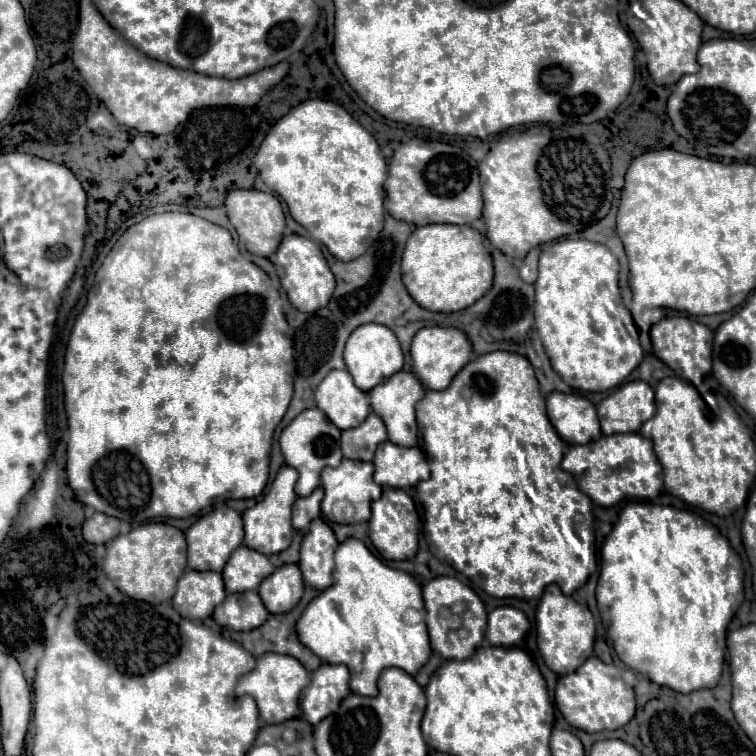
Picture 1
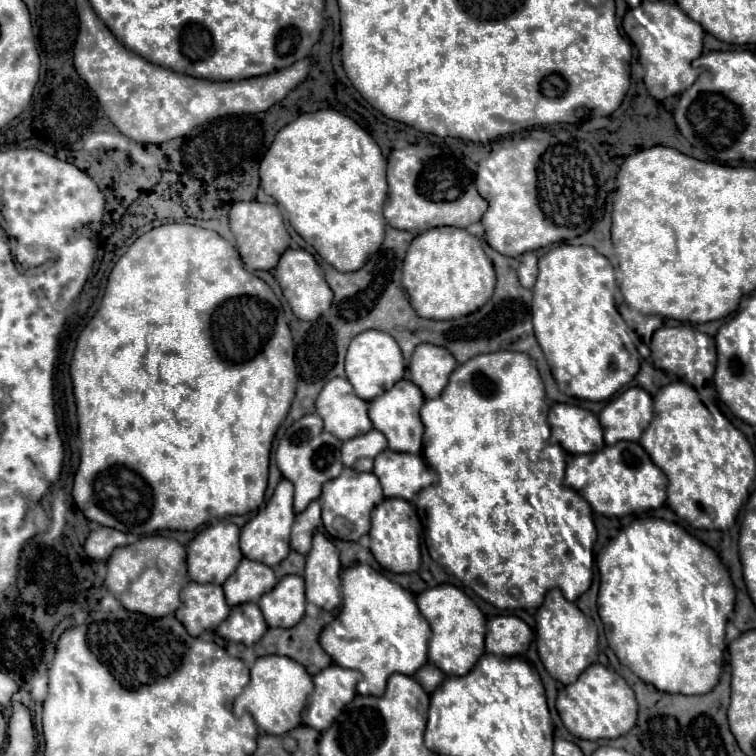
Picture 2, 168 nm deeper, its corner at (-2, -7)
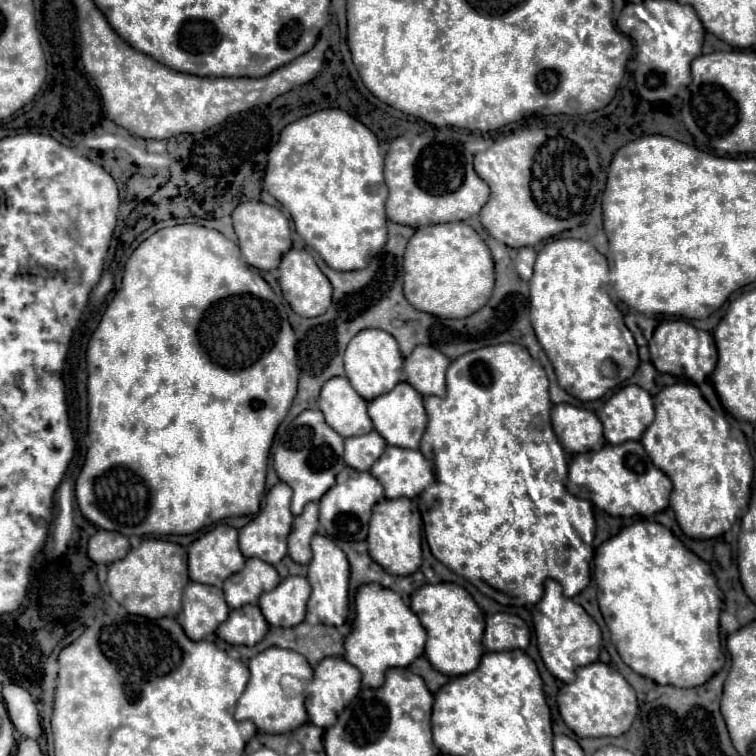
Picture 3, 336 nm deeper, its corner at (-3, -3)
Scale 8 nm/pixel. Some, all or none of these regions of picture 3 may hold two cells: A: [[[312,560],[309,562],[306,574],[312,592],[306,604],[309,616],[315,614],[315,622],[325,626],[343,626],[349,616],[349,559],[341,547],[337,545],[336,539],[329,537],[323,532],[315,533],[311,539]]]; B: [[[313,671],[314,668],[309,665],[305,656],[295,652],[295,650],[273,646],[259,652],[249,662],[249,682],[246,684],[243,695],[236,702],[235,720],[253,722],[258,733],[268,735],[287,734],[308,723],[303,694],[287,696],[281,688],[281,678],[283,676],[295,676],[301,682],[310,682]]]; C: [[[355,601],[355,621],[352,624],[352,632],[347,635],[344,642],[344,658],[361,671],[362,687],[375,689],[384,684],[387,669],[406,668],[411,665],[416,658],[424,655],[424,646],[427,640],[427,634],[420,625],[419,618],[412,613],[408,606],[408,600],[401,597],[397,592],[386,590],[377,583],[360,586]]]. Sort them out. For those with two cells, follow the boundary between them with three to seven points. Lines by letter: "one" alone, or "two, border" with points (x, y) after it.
A: one
B: one
C: one

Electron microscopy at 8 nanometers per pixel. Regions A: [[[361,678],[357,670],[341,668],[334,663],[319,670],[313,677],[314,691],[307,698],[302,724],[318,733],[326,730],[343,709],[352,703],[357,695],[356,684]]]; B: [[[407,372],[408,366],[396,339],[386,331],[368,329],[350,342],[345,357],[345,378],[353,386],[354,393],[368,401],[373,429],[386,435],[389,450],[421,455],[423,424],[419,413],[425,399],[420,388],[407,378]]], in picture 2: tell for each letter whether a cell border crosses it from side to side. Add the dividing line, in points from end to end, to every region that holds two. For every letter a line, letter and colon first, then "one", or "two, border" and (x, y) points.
A: one
B: two, border (406, 377), (396, 381), (388, 389), (368, 401)

